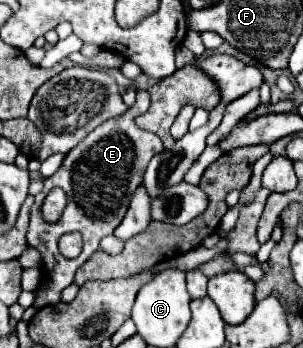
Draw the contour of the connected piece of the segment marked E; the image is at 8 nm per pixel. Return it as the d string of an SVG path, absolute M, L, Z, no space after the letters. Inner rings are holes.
M137 90L137 102L133 108L129 108L123 116L107 120L105 124L101 124L101 128L97 128L89 136L85 136L85 140L81 140L81 144L77 144L65 156L61 168L53 176L45 178L45 186L35 196L35 204L31 206L31 222L29 222L29 230L27 230L27 244L41 252L45 276L49 276L49 288L39 290L35 294L35 308L59 304L59 294L63 288L67 288L73 282L77 268L93 252L99 250L101 238L113 234L113 230L121 224L121 220L129 208L131 194L143 182L143 174L145 174L149 160L163 150L163 144L157 134L145 132L135 124L135 118L145 114L147 108L149 108L147 90ZM55 186L65 190L67 208L57 224L47 224L41 218L41 204ZM67 232L81 232L81 236L83 236L83 252L73 260L63 258L57 248L59 238Z

